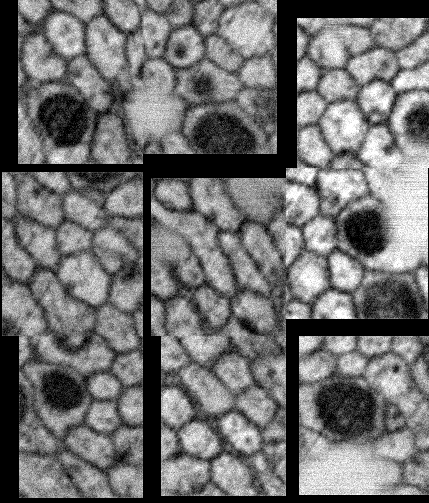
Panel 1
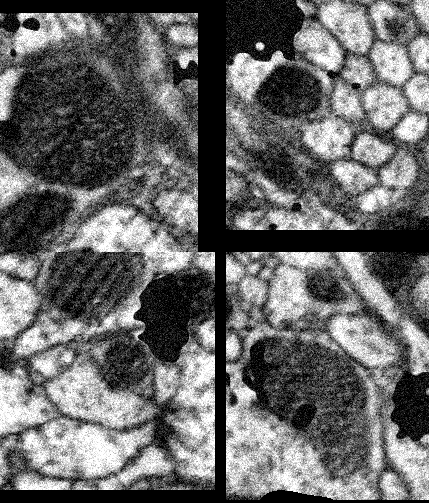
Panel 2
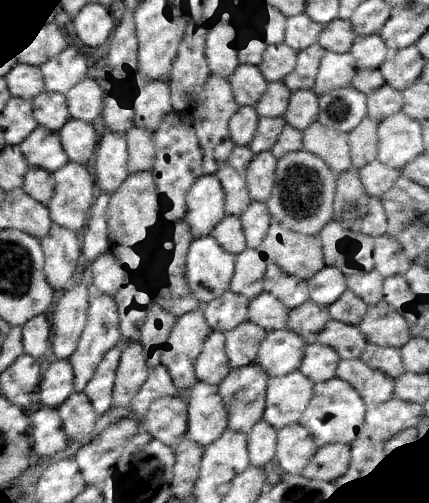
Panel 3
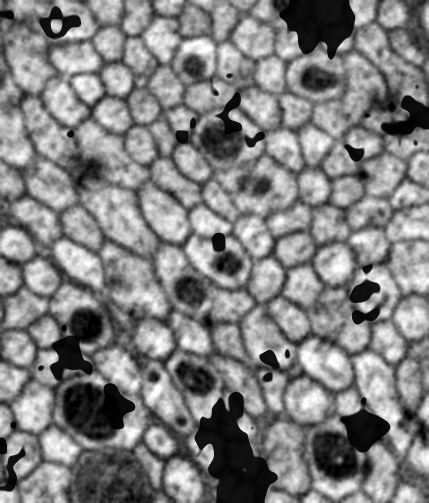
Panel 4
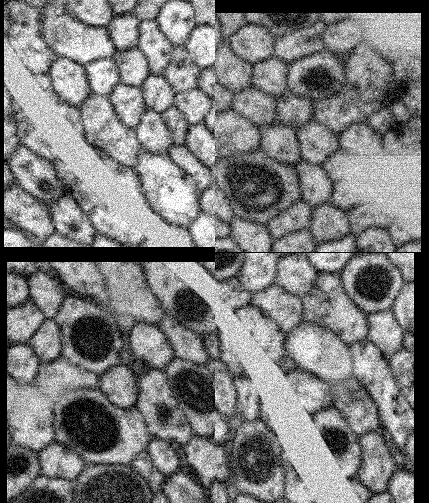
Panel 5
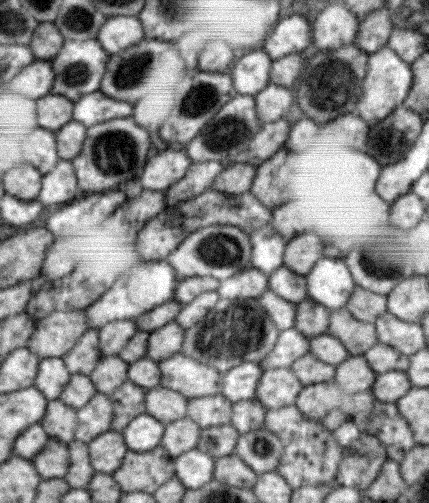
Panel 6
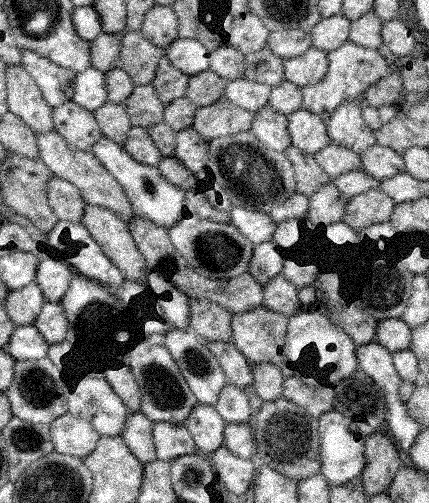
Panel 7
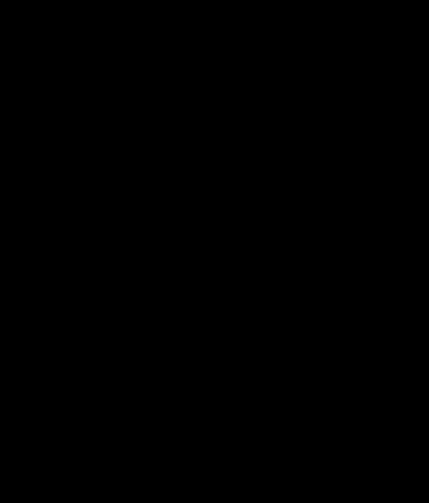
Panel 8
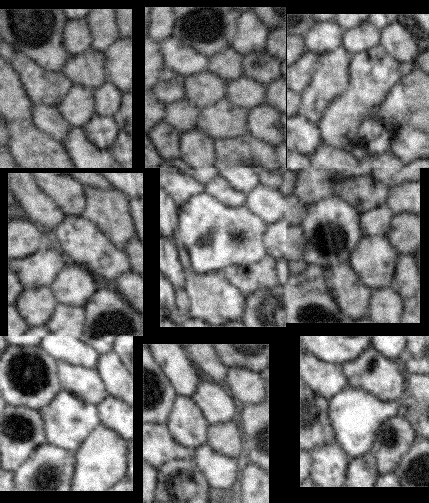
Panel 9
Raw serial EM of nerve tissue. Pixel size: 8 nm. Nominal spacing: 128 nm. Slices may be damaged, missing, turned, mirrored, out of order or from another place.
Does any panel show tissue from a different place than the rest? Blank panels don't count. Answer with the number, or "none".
2

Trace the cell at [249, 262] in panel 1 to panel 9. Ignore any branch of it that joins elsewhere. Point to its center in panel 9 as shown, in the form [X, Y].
[219, 407]

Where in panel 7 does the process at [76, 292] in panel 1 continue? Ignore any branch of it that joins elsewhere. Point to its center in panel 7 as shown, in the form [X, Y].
[220, 251]

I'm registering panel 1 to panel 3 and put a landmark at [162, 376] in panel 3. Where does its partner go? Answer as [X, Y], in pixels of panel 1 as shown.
[280, 216]

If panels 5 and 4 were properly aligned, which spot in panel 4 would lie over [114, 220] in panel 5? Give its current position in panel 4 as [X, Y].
[119, 219]

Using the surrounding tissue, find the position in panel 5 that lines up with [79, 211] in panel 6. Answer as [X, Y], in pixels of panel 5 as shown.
[75, 272]

